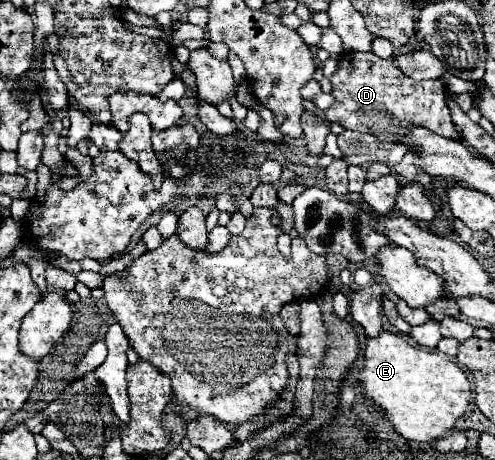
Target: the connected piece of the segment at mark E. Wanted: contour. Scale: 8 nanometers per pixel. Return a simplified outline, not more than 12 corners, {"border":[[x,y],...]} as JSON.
{"border":[[380,331],[362,393],[408,441],[452,429],[472,385],[438,351]]}

